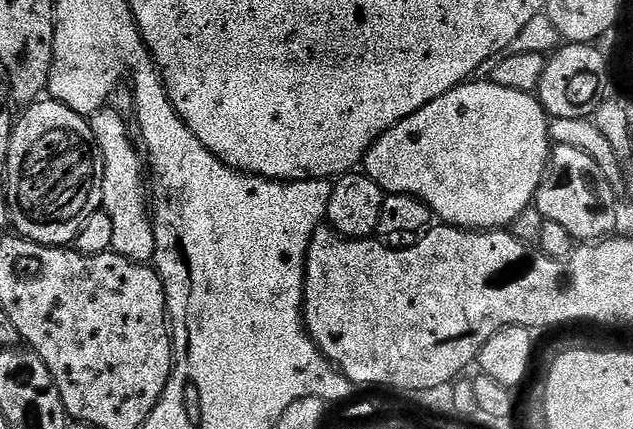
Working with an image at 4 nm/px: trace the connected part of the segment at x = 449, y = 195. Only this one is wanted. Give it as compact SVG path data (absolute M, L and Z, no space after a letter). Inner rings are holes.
M492 81L477 82L459 84L455 89L443 93L443 97L423 105L423 109L419 109L419 113L399 121L399 125L395 125L387 133L383 133L383 137L379 137L379 141L375 141L373 148L365 155L363 171L371 181L375 181L375 185L381 187L382 191L391 195L410 195L423 201L433 210L434 216L442 224L450 227L463 227L467 231L496 231L508 228L509 224L515 221L515 217L519 217L519 213L523 213L523 209L534 206L545 166L549 164L551 150L549 123L551 124L551 119L546 115L544 107L541 106L541 100L537 98L536 94L520 92L519 89L504 88L503 85L495 84Z

